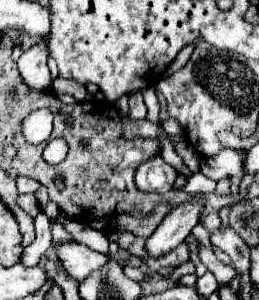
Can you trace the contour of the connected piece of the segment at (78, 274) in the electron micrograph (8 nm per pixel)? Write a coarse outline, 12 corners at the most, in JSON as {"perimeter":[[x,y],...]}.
{"perimeter":[[76,241],[56,249],[68,275],[86,279],[108,263],[108,255]]}

